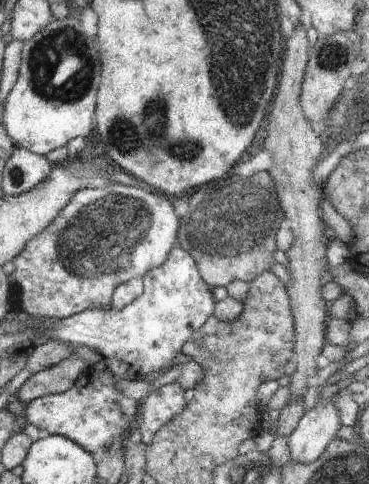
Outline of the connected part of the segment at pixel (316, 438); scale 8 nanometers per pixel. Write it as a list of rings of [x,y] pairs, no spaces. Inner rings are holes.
[[[328,398],[306,411],[288,437],[291,461],[310,464],[324,454],[325,448],[337,437],[341,418],[335,407],[335,398]]]

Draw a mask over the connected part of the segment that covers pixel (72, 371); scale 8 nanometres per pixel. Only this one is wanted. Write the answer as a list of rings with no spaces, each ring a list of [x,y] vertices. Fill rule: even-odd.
[[[77,358],[60,361],[50,368],[34,373],[20,387],[17,396],[22,403],[27,404],[34,398],[66,392],[72,388],[80,374],[88,369],[88,364]]]

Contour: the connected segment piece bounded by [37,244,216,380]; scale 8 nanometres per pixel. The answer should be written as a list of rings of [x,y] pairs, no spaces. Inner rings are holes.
[[[179,244],[174,245],[164,264],[148,270],[142,294],[123,309],[88,309],[62,319],[56,326],[38,328],[46,339],[82,345],[100,354],[116,379],[142,379],[152,372],[167,372],[184,344],[213,316],[216,299],[212,288],[198,272],[196,261]]]

